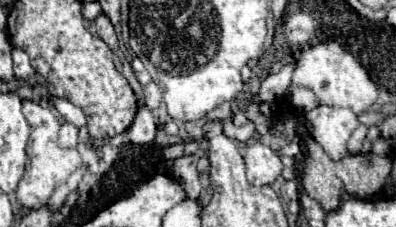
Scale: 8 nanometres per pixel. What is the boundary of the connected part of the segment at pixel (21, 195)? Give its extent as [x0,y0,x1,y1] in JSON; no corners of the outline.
[16,101,82,209]

